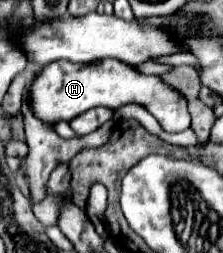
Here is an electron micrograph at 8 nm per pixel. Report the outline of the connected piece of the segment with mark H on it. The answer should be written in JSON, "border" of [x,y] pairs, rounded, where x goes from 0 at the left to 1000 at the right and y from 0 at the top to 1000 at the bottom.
{"border":[[[507,229],[408,253],[318,253],[300,237],[256,237],[247,253],[211,253],[175,277],[175,300],[121,332],[121,364],[139,364],[139,419],[157,427],[157,458],[184,474],[229,474],[229,490],[265,474],[318,474],[426,419],[462,419],[516,443],[561,411],[650,419],[713,474],[740,522],[839,514],[857,474],[830,379],[803,372],[767,332],[731,324],[713,300],[632,292],[596,261]]]}

